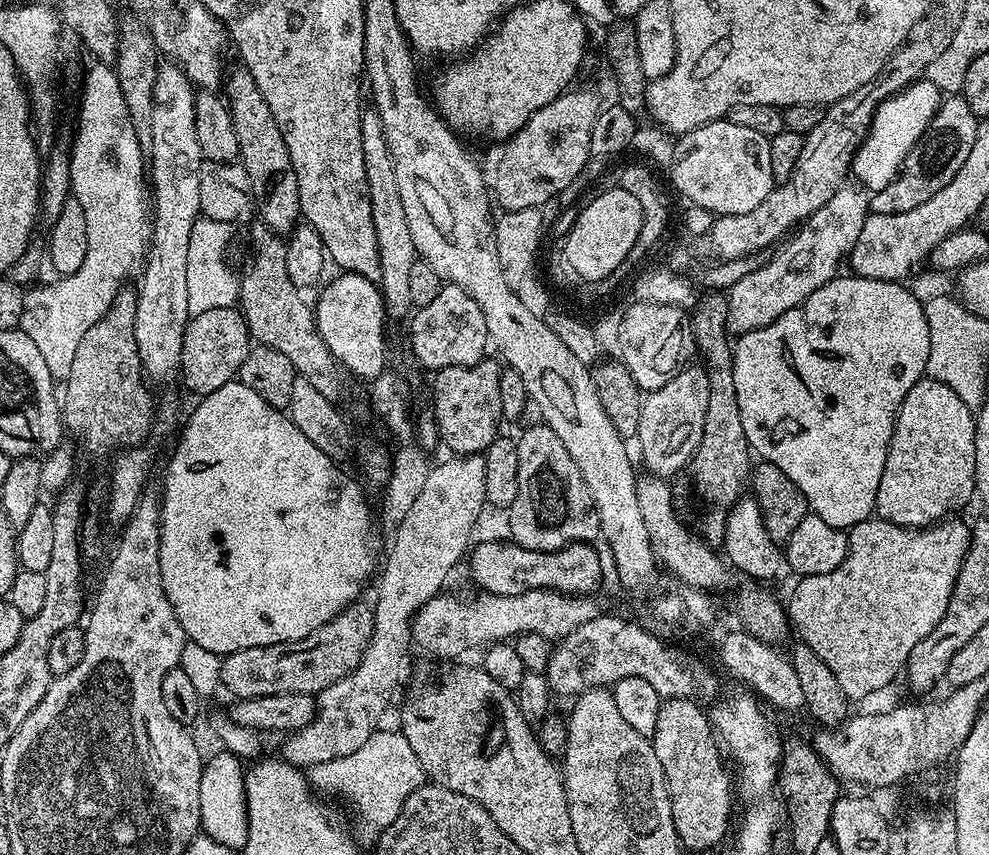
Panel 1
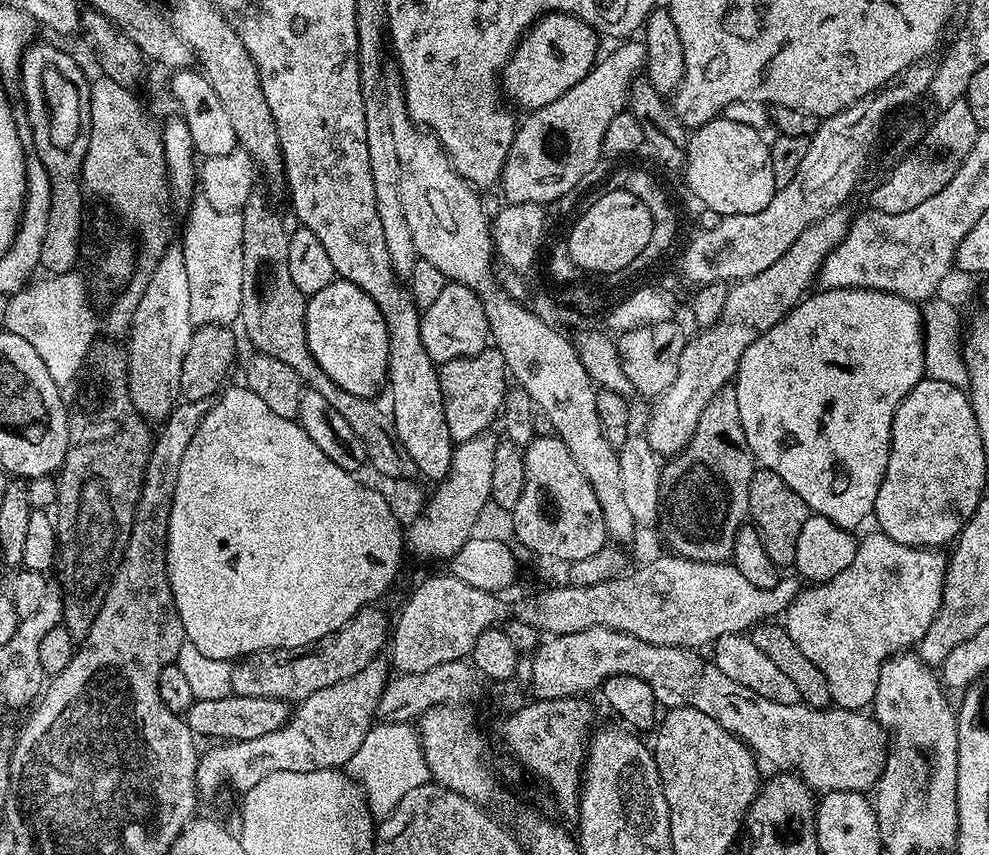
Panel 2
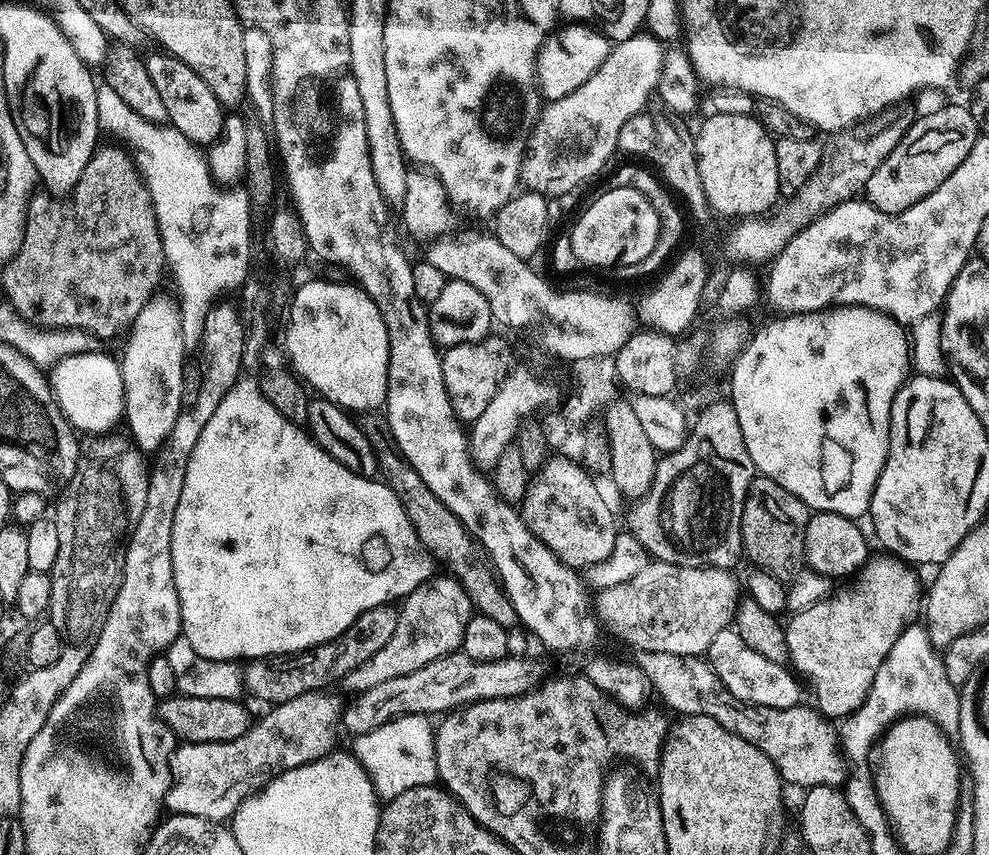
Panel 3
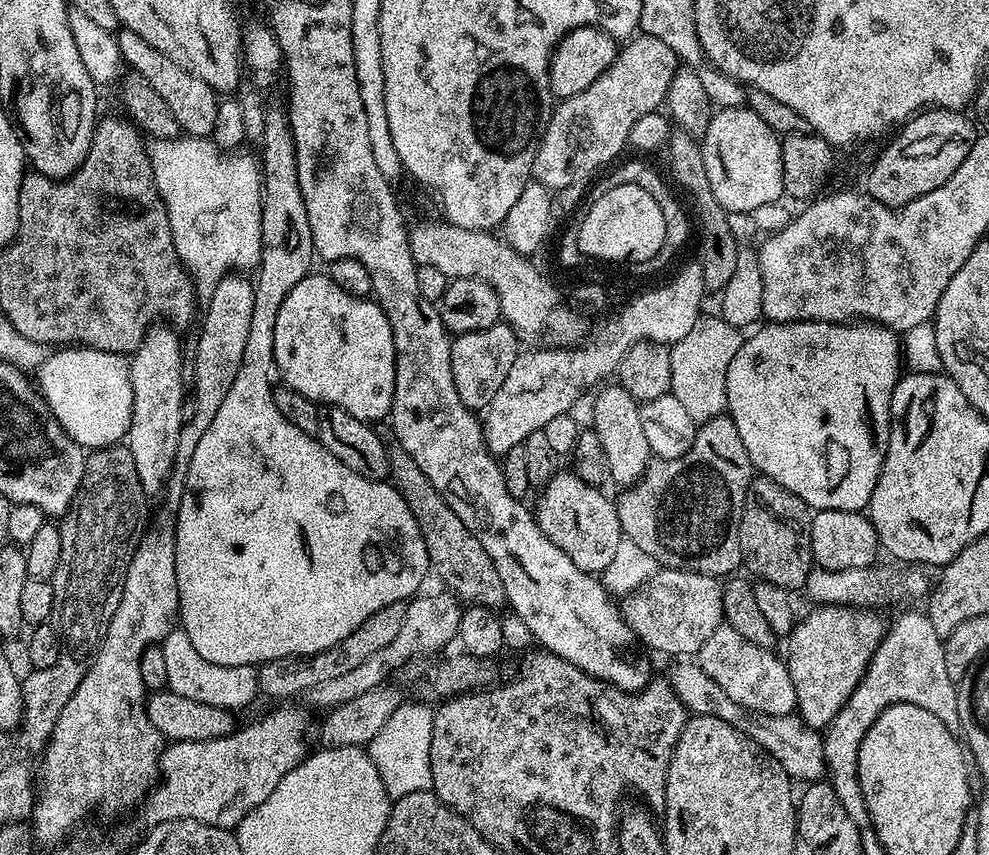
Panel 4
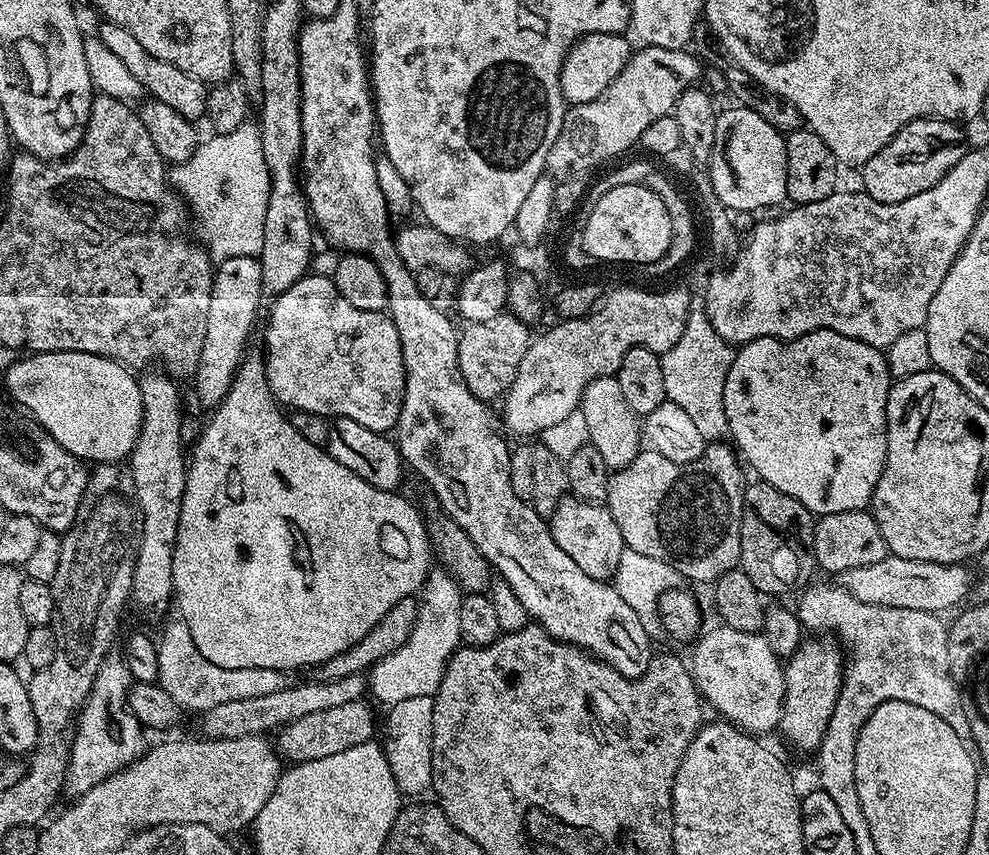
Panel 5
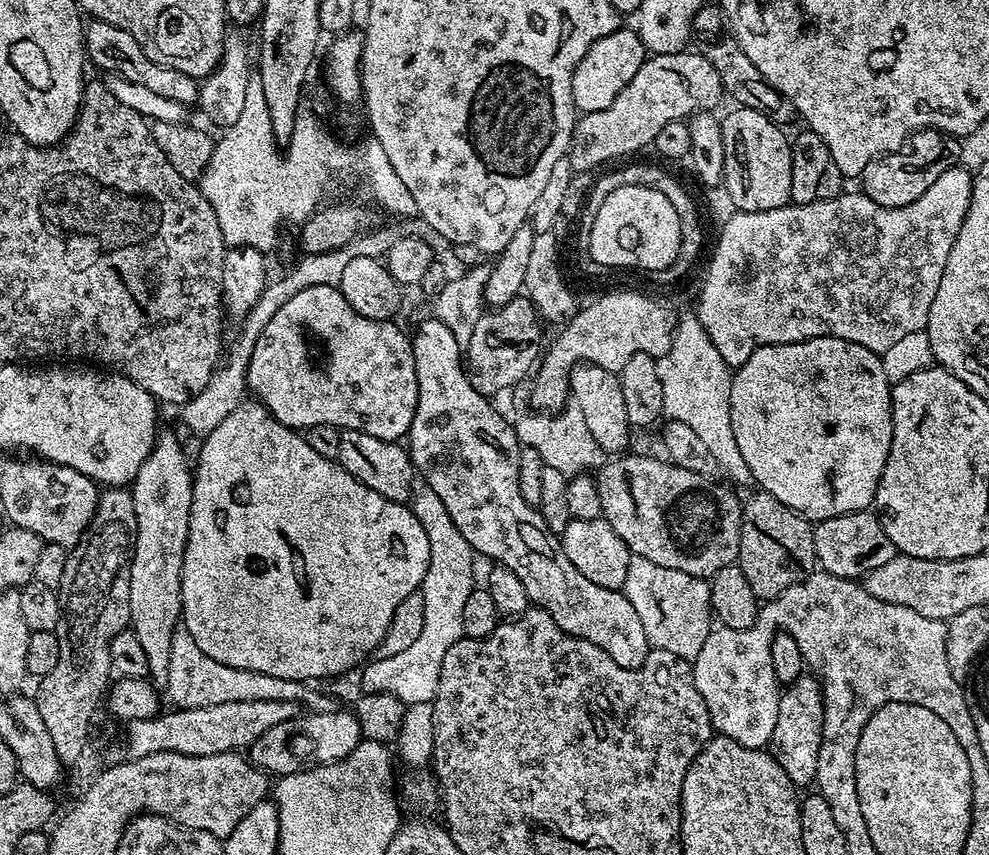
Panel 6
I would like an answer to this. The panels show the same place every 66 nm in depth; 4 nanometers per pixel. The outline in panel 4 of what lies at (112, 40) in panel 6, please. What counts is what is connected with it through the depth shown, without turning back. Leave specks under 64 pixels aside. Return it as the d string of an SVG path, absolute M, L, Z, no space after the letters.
M120 30L115 33L116 41L120 47L120 59L124 61L131 69L139 72L150 86L170 106L170 114L178 122L181 133L187 134L192 138L208 138L215 133L216 119L218 118L218 94L202 78L190 74L190 70L182 70L178 62L174 62L168 56L163 56L158 50L154 50L145 40L140 40L138 34L127 30Z

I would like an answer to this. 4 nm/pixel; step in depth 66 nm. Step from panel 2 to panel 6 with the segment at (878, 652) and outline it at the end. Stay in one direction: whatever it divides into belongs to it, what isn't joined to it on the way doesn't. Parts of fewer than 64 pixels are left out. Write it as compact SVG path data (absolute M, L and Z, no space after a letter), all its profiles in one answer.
M803 674L783 689L770 741L772 757L778 762L778 766L782 766L782 770L786 770L793 785L811 785L815 781L823 725L824 692L820 689L820 682L815 676Z

